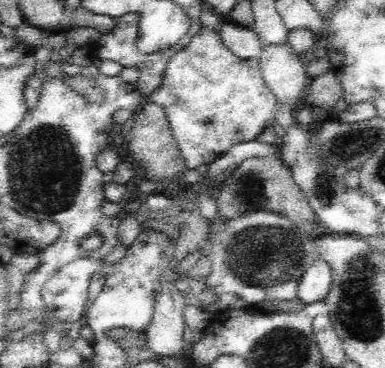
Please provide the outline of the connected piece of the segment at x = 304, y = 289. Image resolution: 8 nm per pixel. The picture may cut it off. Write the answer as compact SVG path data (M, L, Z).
M318 257L302 274L297 285L296 300L305 305L322 301L328 293L331 281L331 267Z

